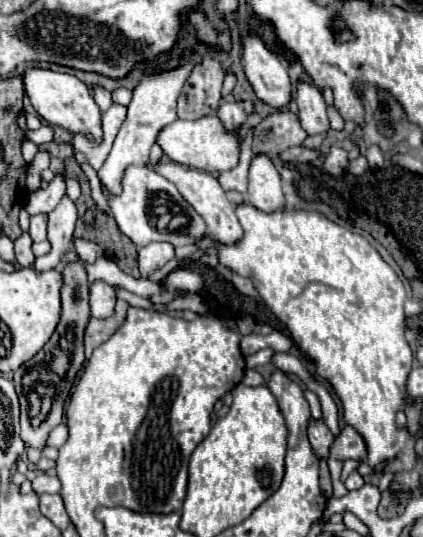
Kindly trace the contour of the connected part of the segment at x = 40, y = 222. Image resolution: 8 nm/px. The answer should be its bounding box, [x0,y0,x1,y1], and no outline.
[30,213,48,241]

